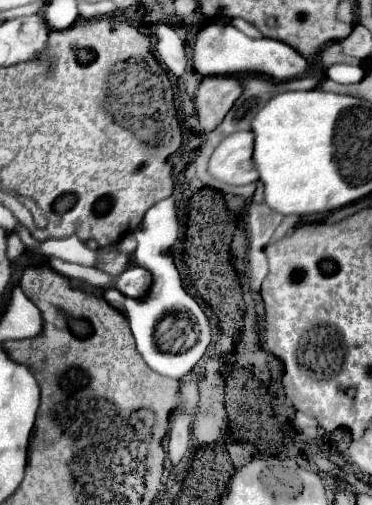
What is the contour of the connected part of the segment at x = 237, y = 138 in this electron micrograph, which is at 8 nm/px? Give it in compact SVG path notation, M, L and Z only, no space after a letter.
M241 131L225 137L209 161L209 173L227 185L247 185L259 179L253 165L253 143L251 131Z

